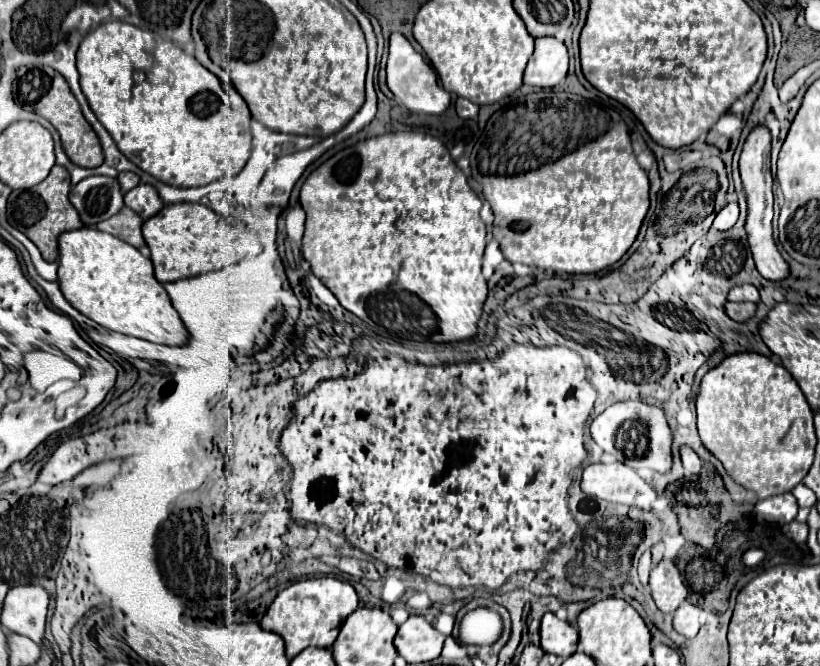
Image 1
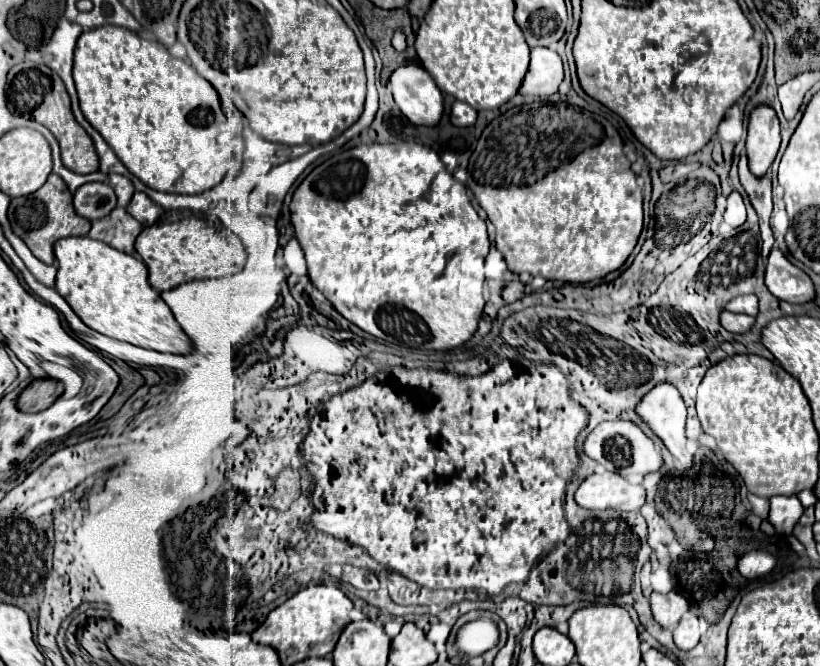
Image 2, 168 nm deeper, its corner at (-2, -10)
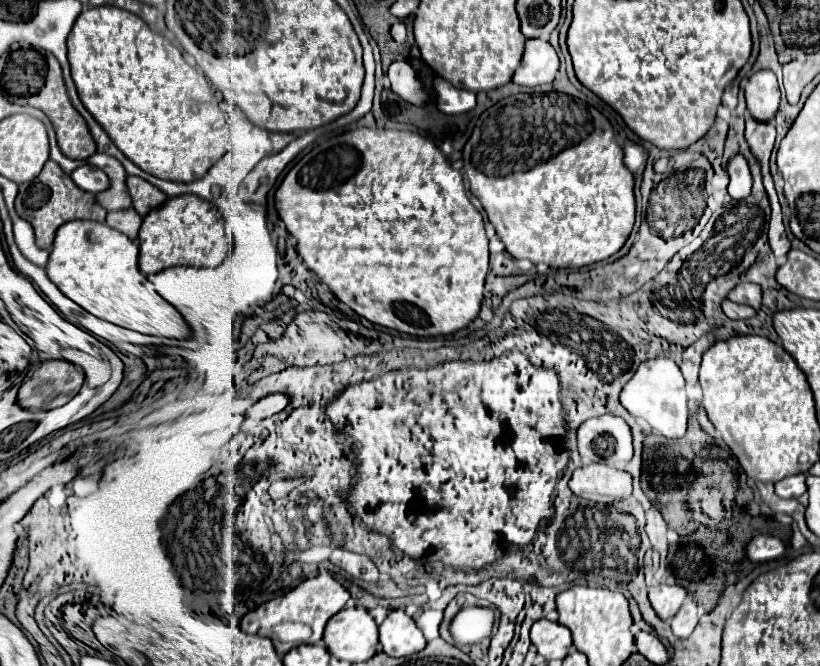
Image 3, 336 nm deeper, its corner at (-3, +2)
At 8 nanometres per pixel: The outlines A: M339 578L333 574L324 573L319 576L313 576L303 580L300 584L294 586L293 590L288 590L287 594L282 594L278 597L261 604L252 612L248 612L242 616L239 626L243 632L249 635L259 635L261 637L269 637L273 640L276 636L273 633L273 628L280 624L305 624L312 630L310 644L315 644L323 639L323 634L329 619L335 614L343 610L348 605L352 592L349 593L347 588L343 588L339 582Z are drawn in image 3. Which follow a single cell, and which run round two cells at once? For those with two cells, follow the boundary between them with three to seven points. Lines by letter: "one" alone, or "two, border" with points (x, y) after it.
A: one

